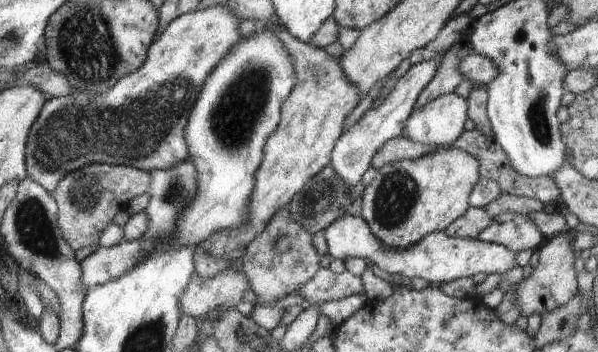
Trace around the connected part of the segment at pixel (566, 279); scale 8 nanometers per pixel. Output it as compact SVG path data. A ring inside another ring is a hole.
M566 230L545 241L544 245L538 249L539 263L532 275L513 287L512 292L517 293L515 302L520 306L521 315L529 316L532 313L542 315L571 300L578 292L576 282L578 271L574 268L574 257L577 255L573 250L574 232L575 230Z

